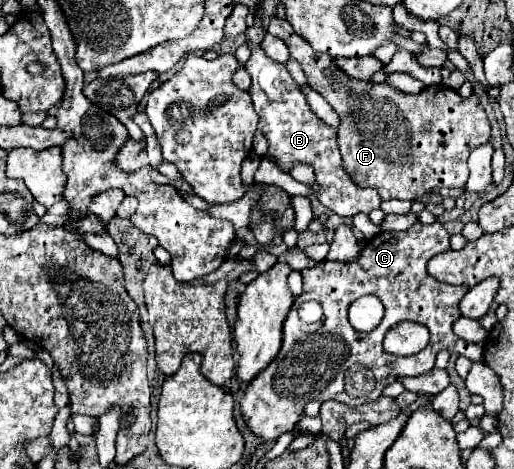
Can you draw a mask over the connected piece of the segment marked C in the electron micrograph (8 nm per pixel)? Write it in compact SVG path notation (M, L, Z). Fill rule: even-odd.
M416 223L406 231L378 233L362 247L356 261L320 261L316 267L304 269L304 291L294 301L284 321L284 345L280 357L276 357L276 361L272 361L272 365L242 391L240 413L246 427L260 439L278 439L282 433L296 427L304 413L304 405L312 399L334 399L350 407L376 401L382 395L382 389L398 377L428 373L434 367L438 351L444 349L464 355L470 361L482 361L484 343L462 341L452 331L452 325L460 319L458 303L468 289L440 283L434 277L428 277L426 271L426 263L450 247L448 239L450 233L442 223ZM362 295L376 295L384 305L384 317L370 333L356 331L348 321L350 303L354 297ZM304 301L318 301L322 305L320 321L304 323L298 317L298 307ZM400 321L416 321L428 327L430 343L420 353L396 357L384 351L384 333Z

